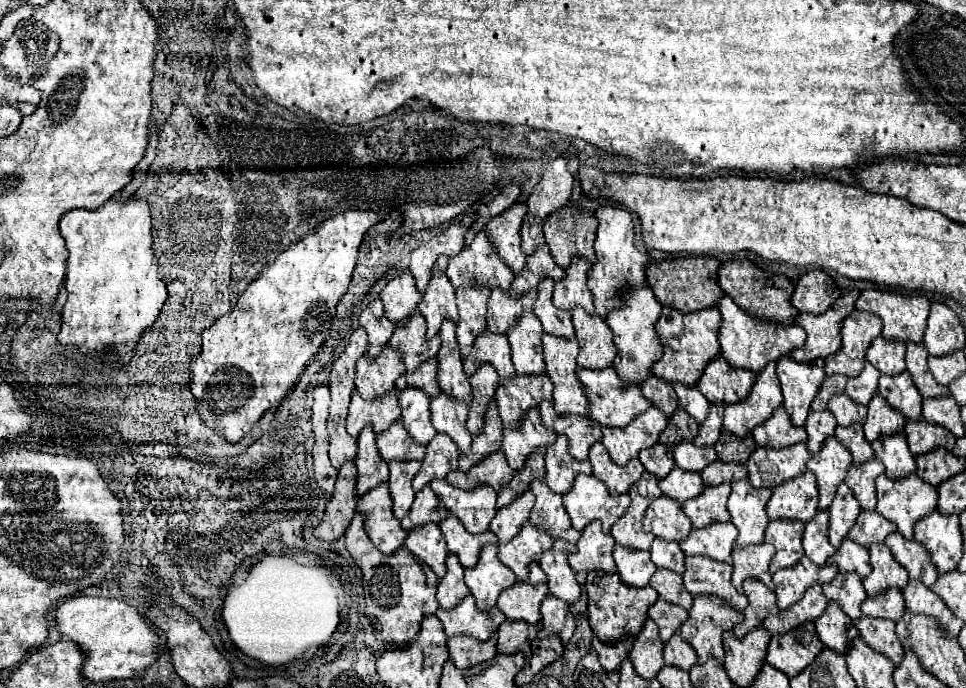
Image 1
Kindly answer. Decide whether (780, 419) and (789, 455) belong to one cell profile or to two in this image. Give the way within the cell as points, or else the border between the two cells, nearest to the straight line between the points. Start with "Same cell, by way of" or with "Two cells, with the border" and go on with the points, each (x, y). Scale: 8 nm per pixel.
Two cells, with the border (757, 445), (765, 446), (766, 448), (778, 449), (784, 448), (784, 446), (791, 446), (792, 444), (797, 444), (798, 442), (807, 441)

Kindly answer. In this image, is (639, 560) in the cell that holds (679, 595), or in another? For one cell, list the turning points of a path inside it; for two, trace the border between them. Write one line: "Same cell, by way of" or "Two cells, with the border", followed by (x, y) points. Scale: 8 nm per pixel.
Two cells, with the border (649, 585), (650, 578), (652, 578), (657, 568)

